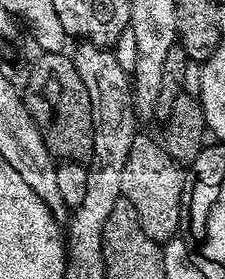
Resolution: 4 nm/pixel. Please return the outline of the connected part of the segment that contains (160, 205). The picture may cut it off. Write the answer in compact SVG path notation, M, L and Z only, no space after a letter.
M142 133L135 134L132 149L128 149L128 161L124 161L124 173L120 173L122 198L127 199L140 217L140 225L152 241L165 245L179 234L184 223L183 168L174 162L165 146Z

